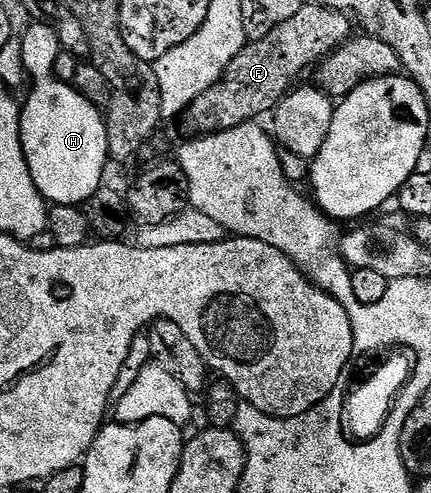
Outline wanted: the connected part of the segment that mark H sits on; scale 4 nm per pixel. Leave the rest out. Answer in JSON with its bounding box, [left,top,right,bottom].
[20,23,111,207]

